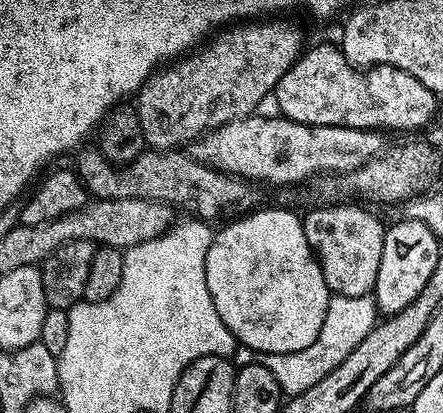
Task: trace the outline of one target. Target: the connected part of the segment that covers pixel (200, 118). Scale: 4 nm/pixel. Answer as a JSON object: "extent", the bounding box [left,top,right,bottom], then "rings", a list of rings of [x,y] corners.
{"extent":[134,18,302,150],"rings":[[[280,18],[240,22],[221,32],[221,36],[213,35],[207,41],[208,48],[201,47],[161,67],[140,88],[134,107],[149,149],[176,150],[209,128],[253,115],[259,109],[256,107],[275,93],[282,74],[292,68],[302,52],[299,30],[283,24]]]}

